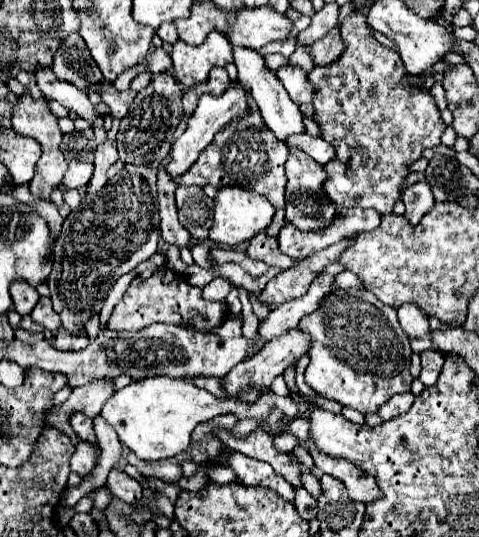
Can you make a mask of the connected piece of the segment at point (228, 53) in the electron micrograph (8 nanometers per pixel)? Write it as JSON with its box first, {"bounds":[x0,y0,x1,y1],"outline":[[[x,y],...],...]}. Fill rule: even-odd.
{"bounds":[171,33,233,87],"outline":[[[209,33],[207,41],[197,47],[177,41],[173,45],[171,59],[177,81],[185,87],[193,87],[197,83],[205,83],[213,67],[225,67],[231,63],[233,49],[221,33]]]}

